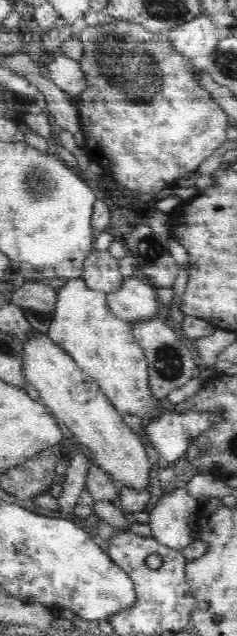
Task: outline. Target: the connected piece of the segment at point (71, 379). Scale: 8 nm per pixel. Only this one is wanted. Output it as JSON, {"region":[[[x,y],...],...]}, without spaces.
{"region":[[[48,333],[35,334],[22,342],[22,373],[40,394],[40,401],[49,408],[51,414],[64,422],[73,433],[75,444],[91,453],[99,467],[107,472],[115,482],[133,487],[135,491],[145,491],[149,486],[149,460],[145,454],[144,442],[133,434],[121,420],[121,413],[110,403],[109,397],[85,372],[75,359],[51,342]]]}

